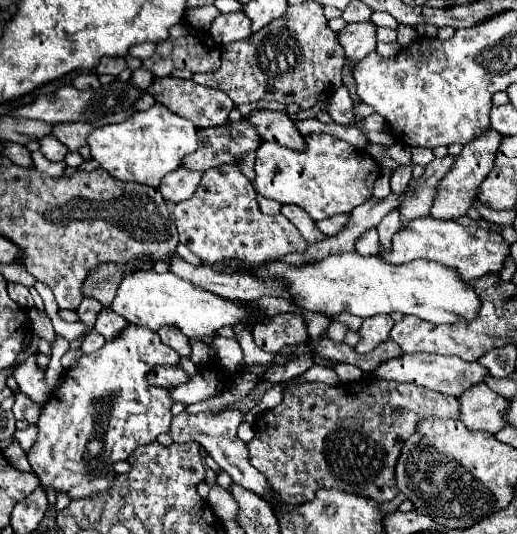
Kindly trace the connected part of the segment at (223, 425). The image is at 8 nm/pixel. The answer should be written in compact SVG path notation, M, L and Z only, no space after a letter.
M183 411L173 417L169 435L173 437L175 443L189 443L189 441L199 443L209 453L209 457L213 457L213 461L231 475L233 483L257 493L259 497L271 497L271 489L267 489L267 481L263 479L263 475L259 475L259 471L255 471L255 467L251 467L247 459L247 445L237 437L237 427L243 421L245 415L241 411L227 411L219 415L207 415L207 413L189 415Z

